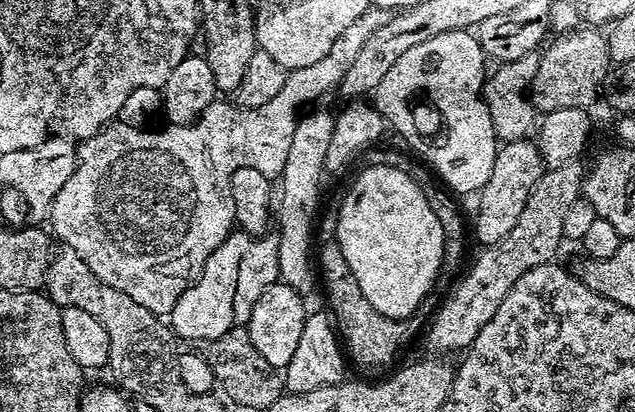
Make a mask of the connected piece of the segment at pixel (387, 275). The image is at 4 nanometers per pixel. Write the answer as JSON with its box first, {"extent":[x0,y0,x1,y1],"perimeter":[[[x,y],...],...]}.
{"extent":[336,163,444,320],"perimeter":[[[367,163],[362,173],[350,184],[350,189],[342,196],[342,205],[336,210],[336,234],[344,262],[356,278],[364,298],[393,320],[403,320],[413,315],[425,296],[431,295],[434,282],[441,270],[444,254],[444,230],[440,228],[435,211],[428,206],[424,190],[403,170],[393,166]]]}

